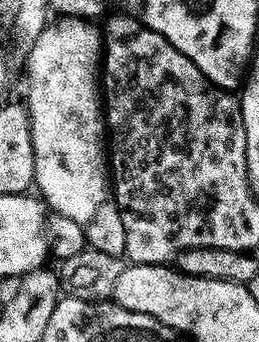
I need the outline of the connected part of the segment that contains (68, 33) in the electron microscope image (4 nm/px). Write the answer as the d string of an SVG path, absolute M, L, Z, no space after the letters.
M62 16L54 19L46 24L43 34L39 34L39 38L35 38L35 46L31 46L27 57L29 63L29 100L27 99L27 107L29 110L29 125L31 126L31 142L33 143L33 157L35 158L35 170L33 171L33 179L35 181L36 191L39 193L40 199L52 211L59 214L67 214L67 218L72 218L75 222L79 222L79 226L83 226L83 234L85 235L88 247L99 250L103 254L111 254L112 256L124 257L125 255L125 235L123 234L123 222L121 215L117 209L117 201L113 198L113 185L111 183L111 169L107 159L107 129L105 127L105 118L103 115L103 92L99 87L99 73L103 68L103 32L100 27L97 28L92 19L83 16Z

